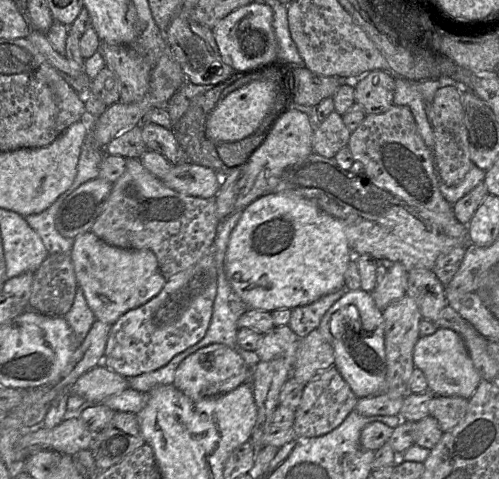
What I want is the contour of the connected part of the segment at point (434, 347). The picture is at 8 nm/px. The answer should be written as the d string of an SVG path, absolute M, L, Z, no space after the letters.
M438 328L434 334L421 336L413 351L413 362L428 382L428 391L435 396L456 396L469 399L482 378L475 368L462 337L448 328Z

